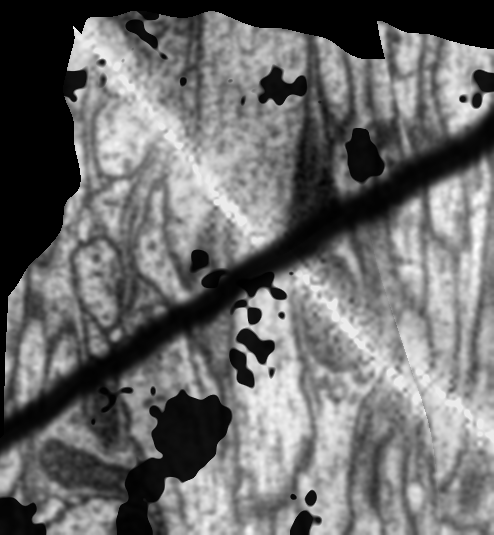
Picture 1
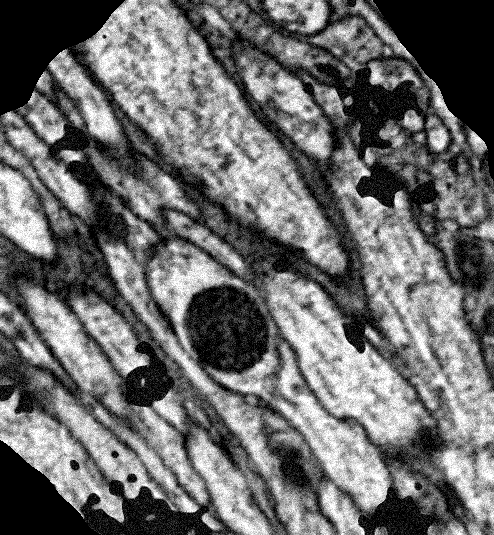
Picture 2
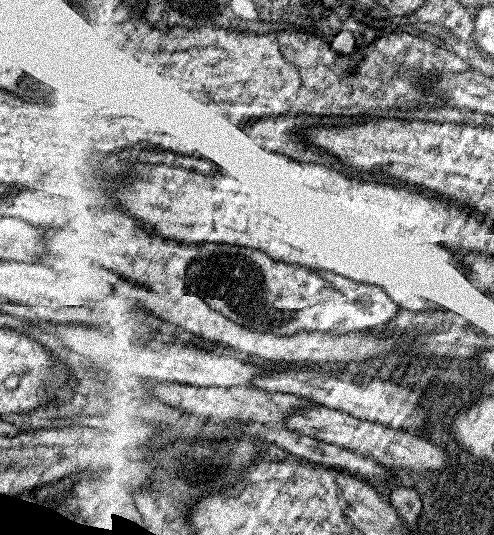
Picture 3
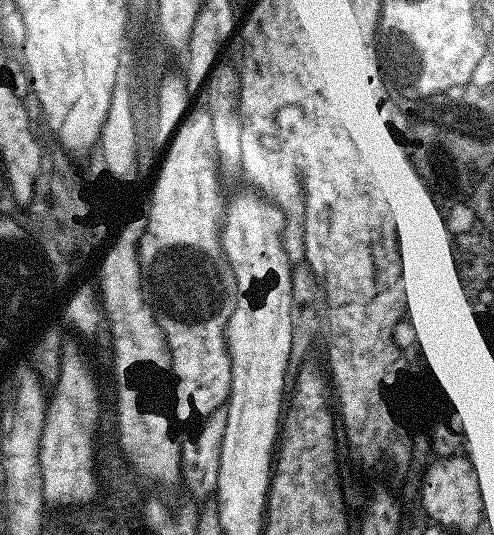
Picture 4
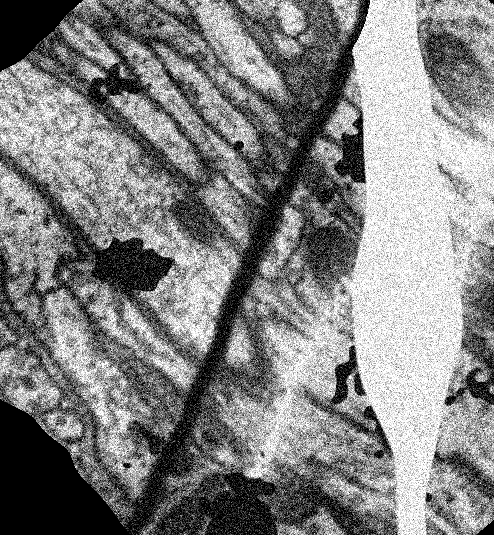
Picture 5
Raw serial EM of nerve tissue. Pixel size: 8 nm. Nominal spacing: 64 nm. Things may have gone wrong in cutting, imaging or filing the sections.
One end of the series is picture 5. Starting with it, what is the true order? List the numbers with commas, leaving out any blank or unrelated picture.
5, 2, 1, 3, 4

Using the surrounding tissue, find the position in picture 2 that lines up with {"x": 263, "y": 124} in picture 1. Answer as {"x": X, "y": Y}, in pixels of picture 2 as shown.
{"x": 167, "y": 92}

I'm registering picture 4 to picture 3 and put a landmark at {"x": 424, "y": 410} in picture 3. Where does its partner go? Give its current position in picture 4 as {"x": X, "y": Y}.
{"x": 70, "y": 476}

